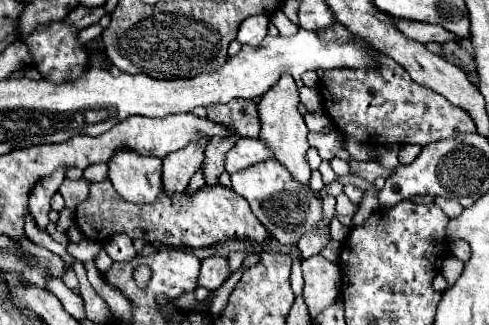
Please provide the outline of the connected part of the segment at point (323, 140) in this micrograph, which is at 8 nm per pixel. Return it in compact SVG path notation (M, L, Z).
M336 131L330 133L310 133L310 145L318 149L320 157L330 161L342 149L342 135Z

